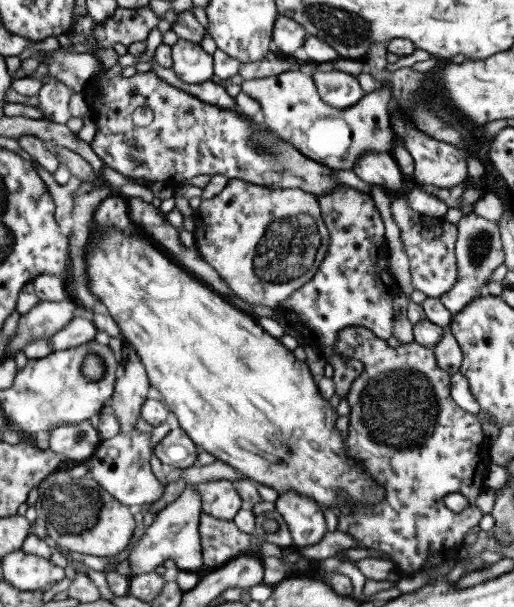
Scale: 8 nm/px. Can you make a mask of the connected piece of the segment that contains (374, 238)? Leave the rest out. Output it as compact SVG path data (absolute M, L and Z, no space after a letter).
M340 184L317 196L317 204L328 234L325 255L315 275L282 300L278 310L295 324L305 344L319 348L321 357L333 369L330 380L334 383L334 394L343 399L362 365L333 349L339 330L361 326L377 338L391 341L393 299L401 291L387 269L384 226L370 195Z

